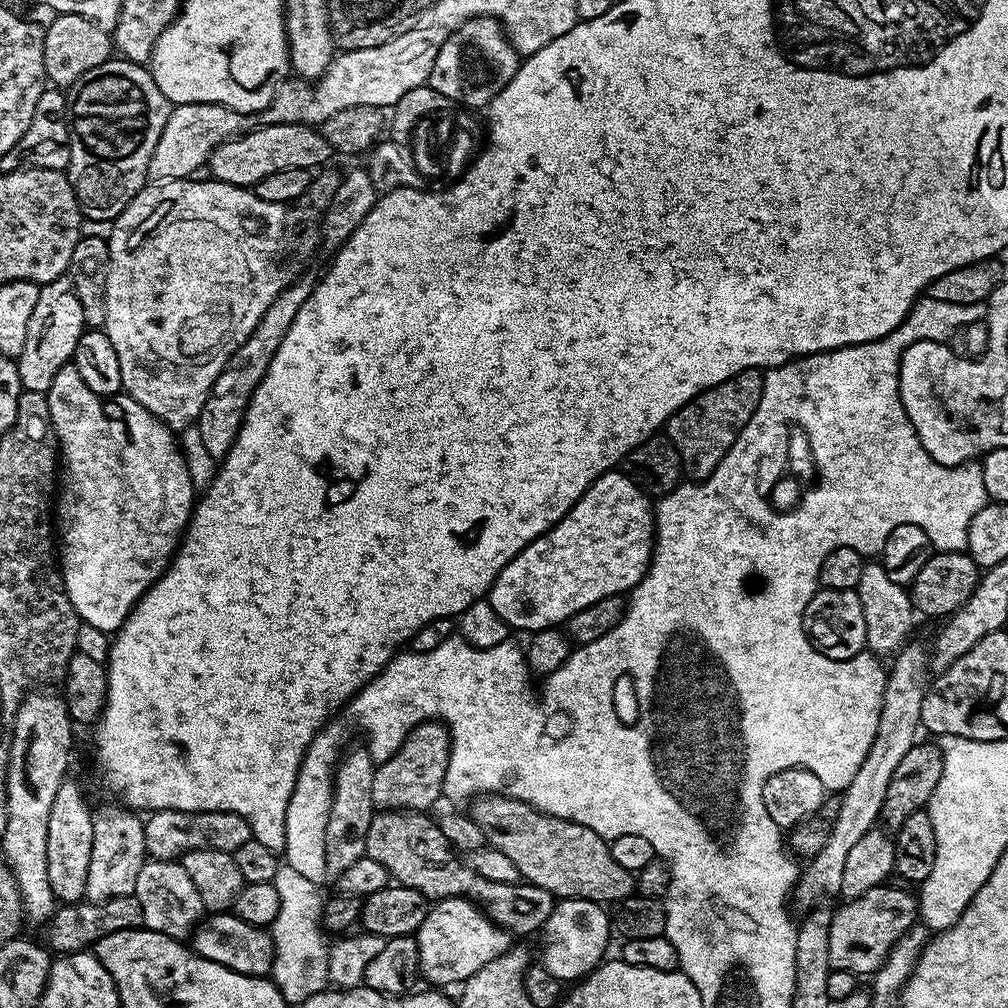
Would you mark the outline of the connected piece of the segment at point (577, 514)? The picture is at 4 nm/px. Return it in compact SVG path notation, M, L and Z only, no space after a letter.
M613 470L602 474L586 490L586 494L572 509L561 518L561 520L550 529L545 536L539 536L533 544L526 546L506 567L498 574L498 578L492 583L492 588L486 597L488 603L498 610L498 618L508 623L509 629L521 628L524 634L540 632L543 628L555 628L563 625L578 610L586 610L586 606L594 606L594 602L602 602L602 598L610 598L621 594L631 593L632 589L639 584L641 578L648 573L648 566L652 563L652 546L654 543L654 504L645 492L638 487L623 471Z

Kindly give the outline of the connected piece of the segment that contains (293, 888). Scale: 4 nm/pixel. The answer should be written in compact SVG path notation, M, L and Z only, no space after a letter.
M287 864L275 872L273 880L279 896L278 915L268 931L274 942L275 958L270 973L273 984L290 1006L298 1006L306 998L313 997L329 985L329 943L321 930L325 899L319 883L303 877Z

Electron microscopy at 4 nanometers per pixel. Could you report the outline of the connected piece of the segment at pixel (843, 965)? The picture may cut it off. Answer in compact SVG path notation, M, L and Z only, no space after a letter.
M907 887L896 888L888 896L888 904L880 904L880 888L866 890L866 894L853 896L840 909L832 913L830 922L829 962L832 968L857 974L875 973L884 963L890 950L913 928L918 920L918 900L907 892Z

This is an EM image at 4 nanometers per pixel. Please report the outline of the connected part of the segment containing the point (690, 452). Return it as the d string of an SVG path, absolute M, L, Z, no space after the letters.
M745 370L731 376L718 386L699 392L690 402L686 402L667 422L666 435L678 450L684 467L684 476L689 481L699 482L712 475L713 470L736 441L736 435L750 422L758 402L762 398L764 377L759 371Z

